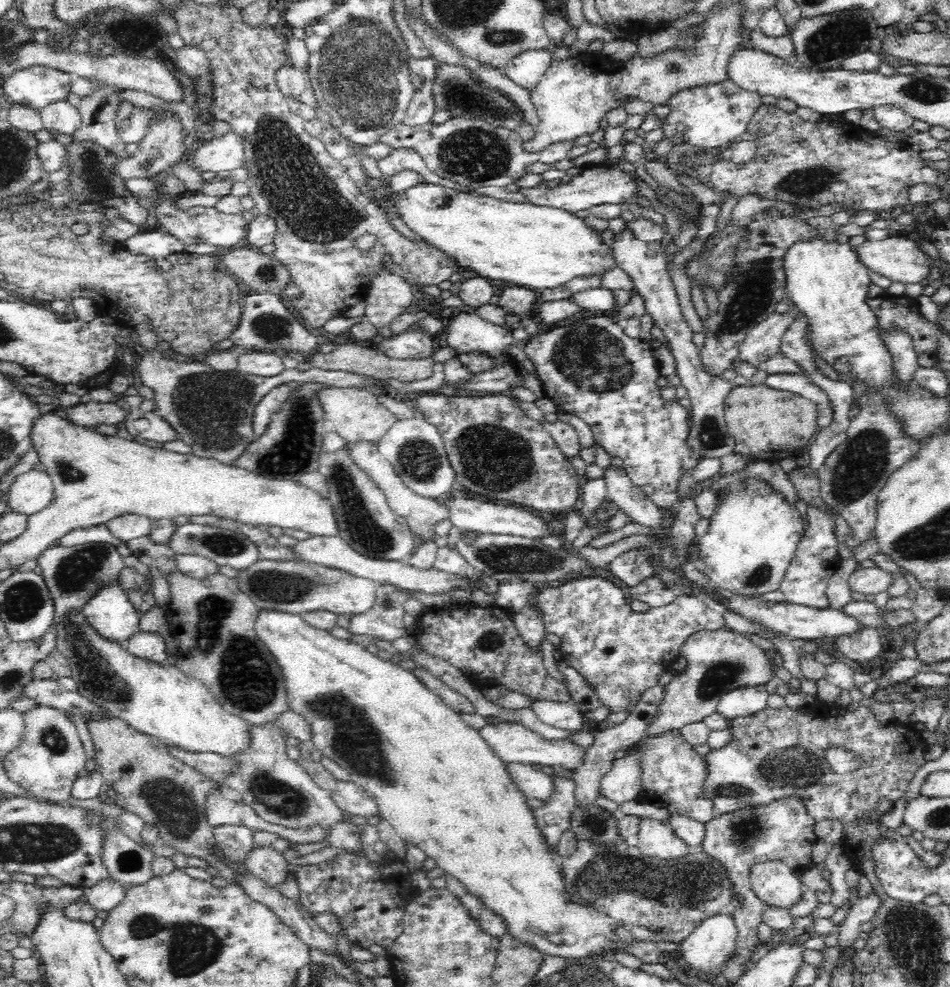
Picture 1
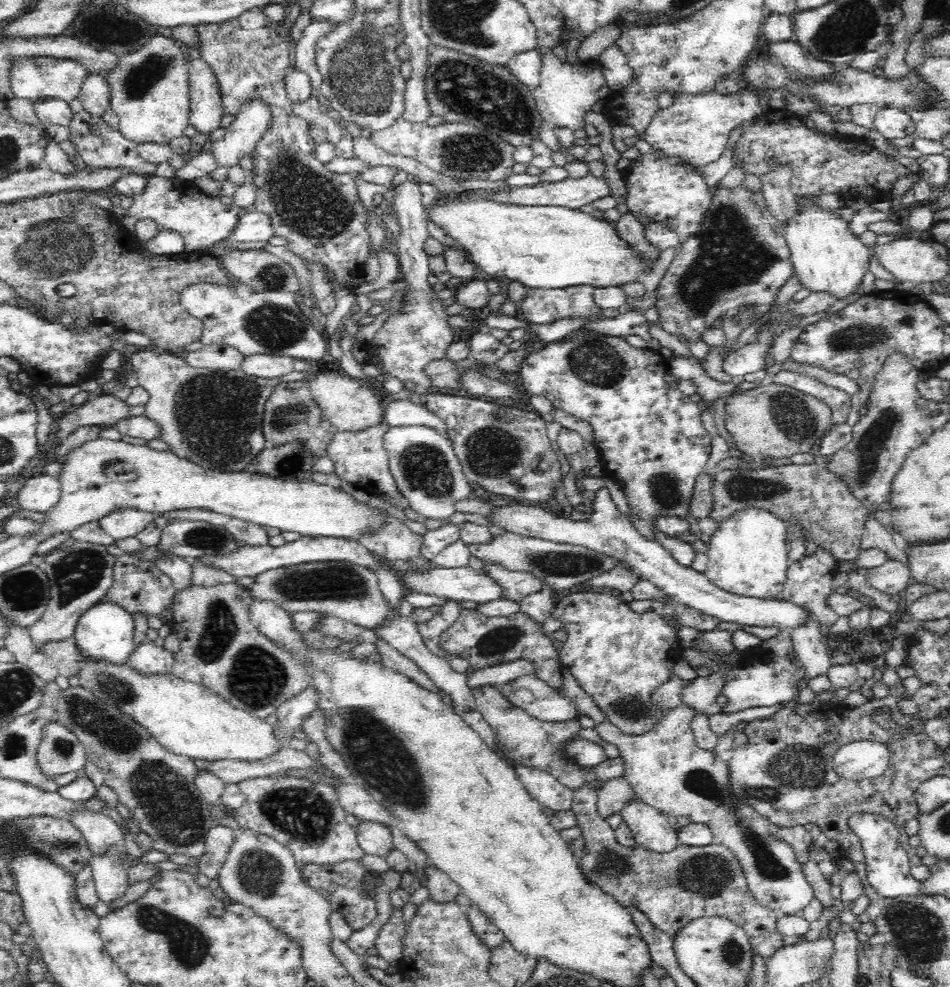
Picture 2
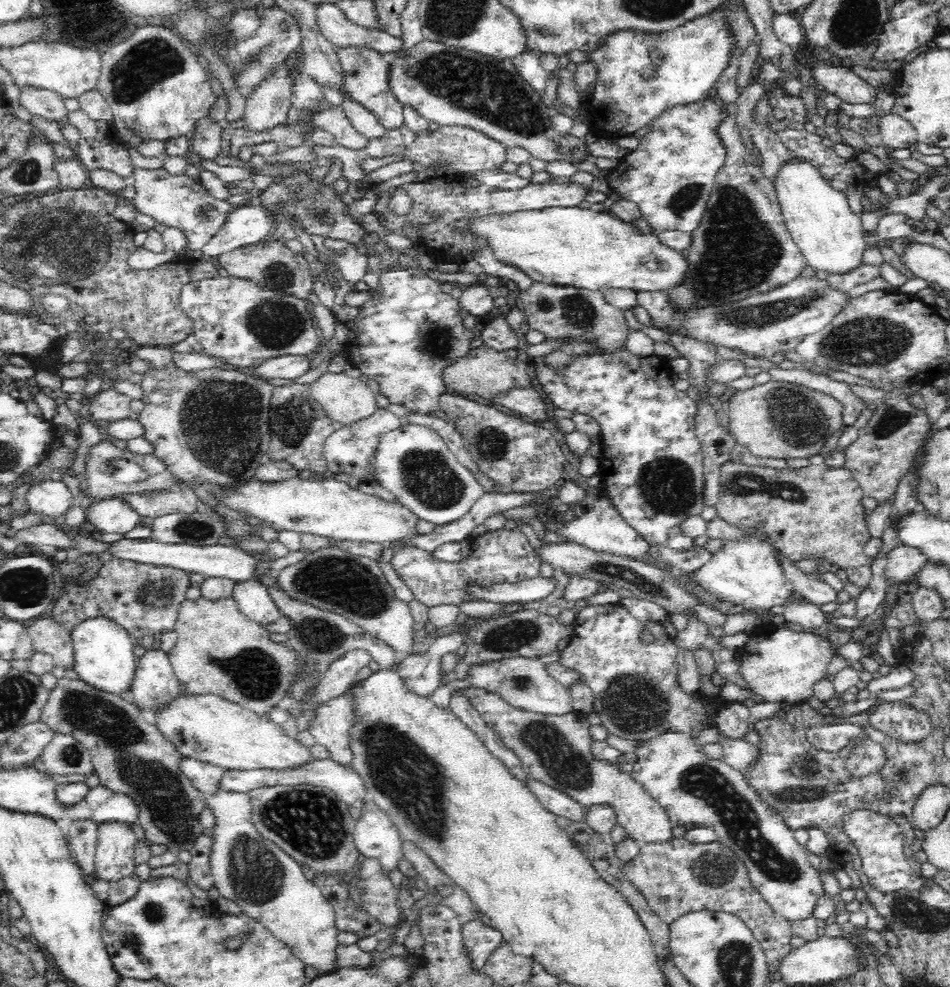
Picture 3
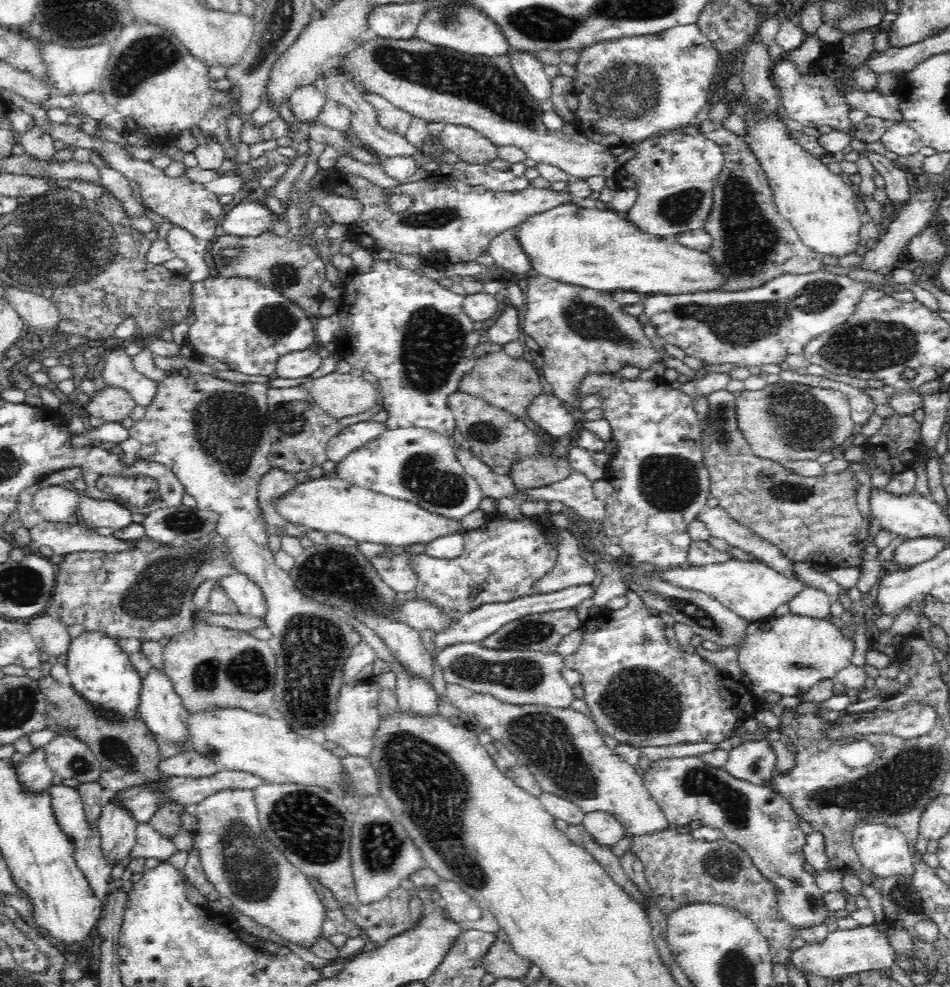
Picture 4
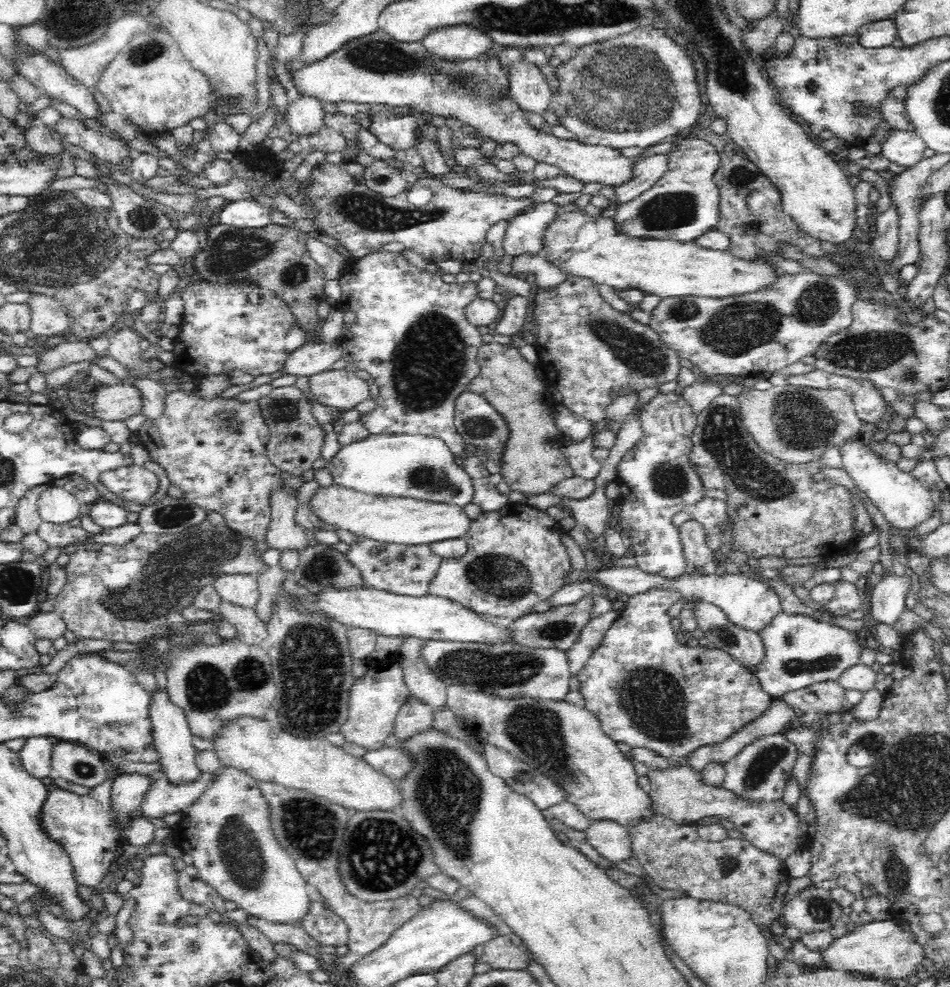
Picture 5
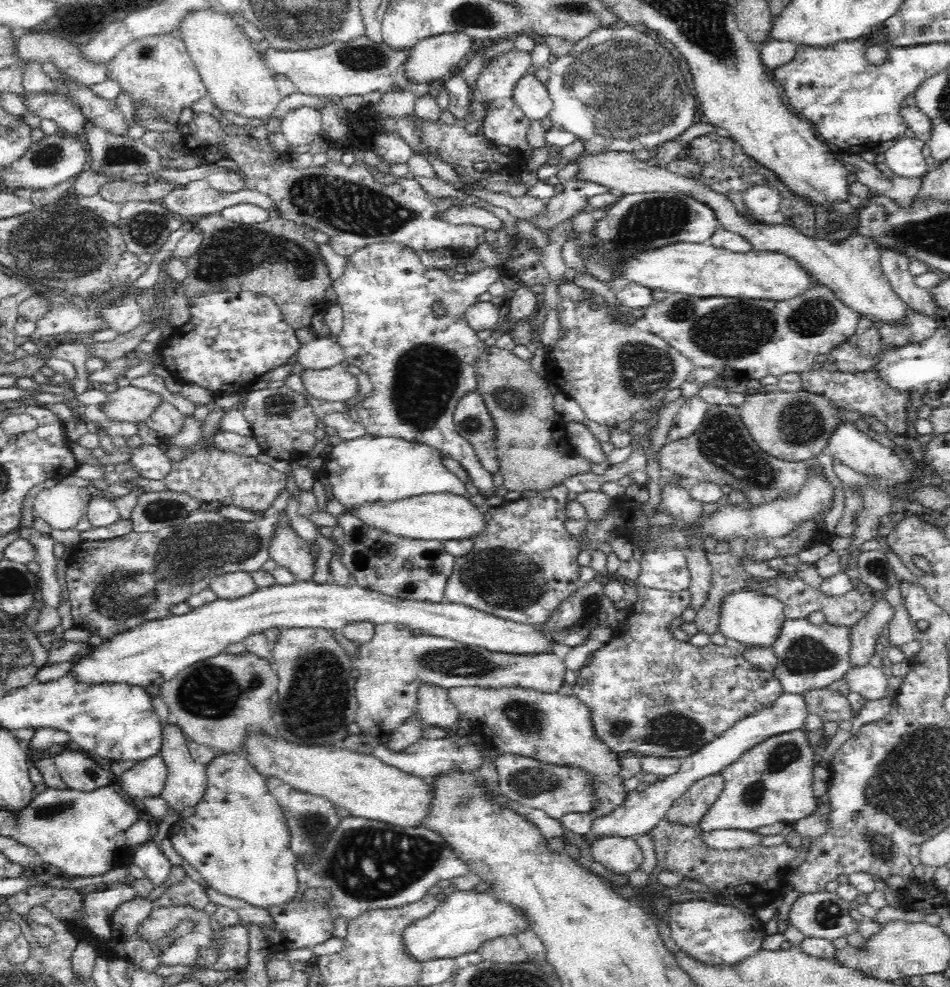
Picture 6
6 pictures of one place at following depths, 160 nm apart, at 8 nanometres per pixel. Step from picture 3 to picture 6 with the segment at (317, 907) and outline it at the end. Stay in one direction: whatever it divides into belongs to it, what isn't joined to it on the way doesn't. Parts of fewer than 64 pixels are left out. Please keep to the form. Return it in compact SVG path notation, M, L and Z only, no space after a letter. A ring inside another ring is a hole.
M224 753L218 756L210 765L207 766L207 786L205 787L202 798L195 804L194 814L186 818L179 818L168 832L168 838L171 840L174 851L193 868L197 875L201 875L209 888L213 888L229 897L237 898L242 902L246 902L250 906L260 910L270 910L272 908L282 908L292 904L298 892L299 878L297 872L297 857L290 851L289 832L285 822L282 809L276 803L276 800L268 793L266 789L266 778L262 777L253 766L248 764L246 759L236 755L235 753Z

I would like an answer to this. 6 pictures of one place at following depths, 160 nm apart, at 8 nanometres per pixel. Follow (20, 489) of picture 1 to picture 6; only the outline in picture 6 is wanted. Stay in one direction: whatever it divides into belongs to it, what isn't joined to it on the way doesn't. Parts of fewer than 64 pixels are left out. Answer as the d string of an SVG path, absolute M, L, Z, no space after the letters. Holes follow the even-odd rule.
M61 482L42 490L34 500L34 512L38 518L42 518L52 529L57 530L69 530L78 525L85 514L85 507L86 498L80 494L80 489Z

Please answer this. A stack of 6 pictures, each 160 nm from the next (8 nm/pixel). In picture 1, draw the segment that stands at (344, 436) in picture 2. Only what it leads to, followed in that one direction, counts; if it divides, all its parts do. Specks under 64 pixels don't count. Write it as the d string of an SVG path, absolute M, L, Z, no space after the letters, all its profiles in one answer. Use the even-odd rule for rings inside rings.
M356 442L355 445L346 443L345 446L350 449L350 455L352 455L350 459L354 459L360 467L364 468L364 471L368 471L370 477L376 481L378 488L386 493L389 507L395 512L396 516L404 517L406 527L410 529L412 536L420 544L435 541L437 534L434 532L434 528L436 528L436 524L440 524L448 516L445 505L441 504L440 501L426 498L410 490L398 476L393 466L379 453L376 446L369 445L368 442Z

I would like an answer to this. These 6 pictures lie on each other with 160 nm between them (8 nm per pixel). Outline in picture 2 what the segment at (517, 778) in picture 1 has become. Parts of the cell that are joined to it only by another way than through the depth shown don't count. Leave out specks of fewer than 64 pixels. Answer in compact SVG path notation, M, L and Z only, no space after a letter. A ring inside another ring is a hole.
M512 764L524 789L543 807L568 810L574 796L573 790L564 787L552 774L524 764Z

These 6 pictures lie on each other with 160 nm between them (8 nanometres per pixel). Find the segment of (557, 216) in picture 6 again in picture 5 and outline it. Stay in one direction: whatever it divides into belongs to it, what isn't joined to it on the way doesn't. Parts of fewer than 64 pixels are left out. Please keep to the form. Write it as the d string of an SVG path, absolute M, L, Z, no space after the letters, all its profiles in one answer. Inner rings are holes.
M552 202L534 206L528 214L516 216L508 224L502 249L508 256L534 256L541 253L541 235L544 227L556 216L557 206Z

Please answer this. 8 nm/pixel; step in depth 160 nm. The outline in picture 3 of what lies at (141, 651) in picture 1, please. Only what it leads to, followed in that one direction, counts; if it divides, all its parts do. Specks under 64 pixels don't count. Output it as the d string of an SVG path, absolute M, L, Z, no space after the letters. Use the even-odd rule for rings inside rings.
M151 649L147 650L140 658L137 658L130 689L134 694L134 704L140 710L144 707L148 707L149 710L158 710L162 703L176 696L181 690L168 653L162 651L162 649Z

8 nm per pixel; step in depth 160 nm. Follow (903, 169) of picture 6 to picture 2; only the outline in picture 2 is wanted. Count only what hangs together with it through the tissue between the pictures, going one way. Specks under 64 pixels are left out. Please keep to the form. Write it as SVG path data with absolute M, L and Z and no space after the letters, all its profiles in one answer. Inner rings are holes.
M897 108L880 109L875 116L873 129L888 140L915 134L914 119Z

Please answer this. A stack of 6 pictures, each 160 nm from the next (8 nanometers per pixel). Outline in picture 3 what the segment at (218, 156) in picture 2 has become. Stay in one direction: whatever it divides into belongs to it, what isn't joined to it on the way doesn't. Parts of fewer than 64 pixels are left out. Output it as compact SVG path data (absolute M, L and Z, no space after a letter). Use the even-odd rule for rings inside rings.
M302 52L292 71L285 63L276 67L274 76L262 80L260 84L245 96L246 103L242 114L242 128L246 132L266 132L274 126L286 123L286 115L291 107L291 86L293 76L298 73Z

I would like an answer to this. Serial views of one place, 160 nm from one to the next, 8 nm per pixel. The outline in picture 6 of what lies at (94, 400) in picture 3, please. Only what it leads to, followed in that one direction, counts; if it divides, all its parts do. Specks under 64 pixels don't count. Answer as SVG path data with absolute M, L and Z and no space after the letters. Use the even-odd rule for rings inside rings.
M129 385L110 392L99 407L107 420L141 423L161 400L162 397L154 392Z

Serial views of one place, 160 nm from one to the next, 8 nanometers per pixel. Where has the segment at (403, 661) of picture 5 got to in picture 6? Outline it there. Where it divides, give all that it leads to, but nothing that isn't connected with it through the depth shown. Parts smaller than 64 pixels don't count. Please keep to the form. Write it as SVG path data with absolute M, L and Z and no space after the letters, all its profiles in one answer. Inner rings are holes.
M420 683L416 689L417 713L425 726L458 730L459 715L450 702L448 689Z

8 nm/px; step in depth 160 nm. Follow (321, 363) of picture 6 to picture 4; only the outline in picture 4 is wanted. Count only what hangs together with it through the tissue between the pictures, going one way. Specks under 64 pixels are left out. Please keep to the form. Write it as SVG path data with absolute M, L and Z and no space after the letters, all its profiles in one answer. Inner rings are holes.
M315 348L285 354L276 360L274 374L283 379L302 379L320 368L322 357Z

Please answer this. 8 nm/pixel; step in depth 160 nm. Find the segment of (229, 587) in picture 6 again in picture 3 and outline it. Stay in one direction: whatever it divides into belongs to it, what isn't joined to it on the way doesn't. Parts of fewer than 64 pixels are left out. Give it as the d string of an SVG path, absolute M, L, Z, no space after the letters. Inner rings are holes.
M256 579L238 581L232 595L240 612L263 627L276 624L283 615L272 599L270 588Z

